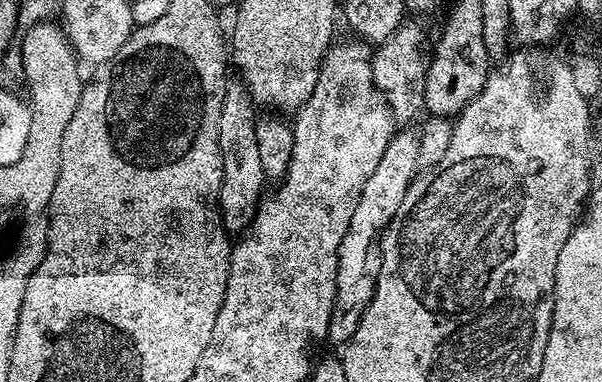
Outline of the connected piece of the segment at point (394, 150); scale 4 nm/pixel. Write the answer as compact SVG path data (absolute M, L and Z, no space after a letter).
M394 131L393 137L387 142L387 150L383 150L383 158L379 158L379 166L375 166L374 173L359 194L359 202L355 202L351 226L347 226L347 234L339 246L337 293L328 334L328 339L334 340L338 346L349 343L371 302L381 269L379 237L395 218L399 206L403 206L403 198L418 175L417 159L421 141L418 133L413 132Z

